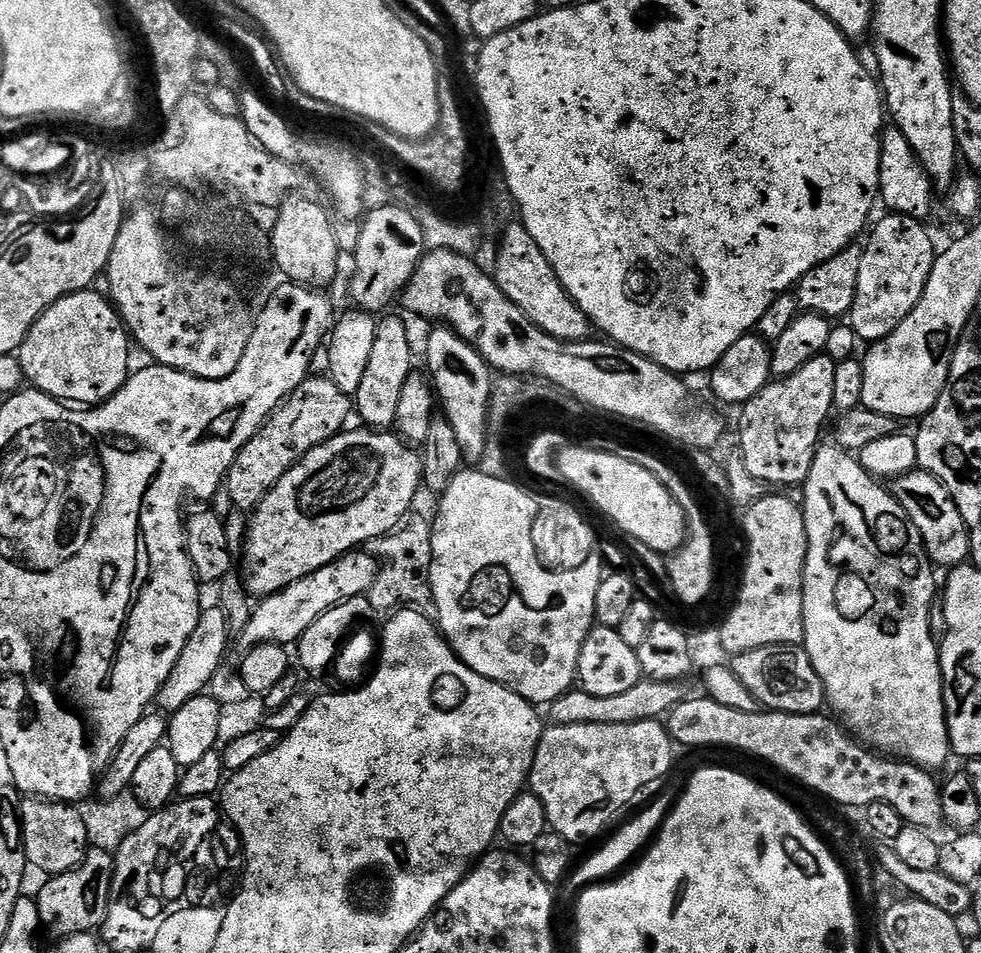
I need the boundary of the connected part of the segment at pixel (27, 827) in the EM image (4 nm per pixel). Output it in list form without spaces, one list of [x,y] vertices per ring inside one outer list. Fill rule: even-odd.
[[[24,798],[19,801],[18,815],[24,856],[29,865],[44,872],[45,877],[74,870],[86,858],[90,845],[83,814],[76,804],[65,804],[43,798]]]

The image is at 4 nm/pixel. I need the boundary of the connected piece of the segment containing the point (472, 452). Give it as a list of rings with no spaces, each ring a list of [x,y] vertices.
[[[436,326],[428,336],[428,368],[427,375],[434,389],[434,395],[442,409],[442,415],[454,426],[454,434],[458,437],[458,446],[462,448],[465,461],[479,461],[483,452],[487,448],[488,434],[488,405],[491,398],[492,385],[494,381],[493,369],[488,367],[488,363],[478,354],[474,346],[470,346],[464,339],[447,326]]]

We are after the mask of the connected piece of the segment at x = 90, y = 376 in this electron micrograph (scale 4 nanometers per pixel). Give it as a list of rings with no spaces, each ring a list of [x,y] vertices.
[[[93,290],[75,292],[62,297],[54,306],[50,306],[34,322],[22,342],[18,359],[23,379],[28,380],[33,389],[45,392],[47,396],[67,402],[72,406],[95,406],[104,403],[128,380],[128,344],[130,333],[120,319],[119,312],[103,295]]]

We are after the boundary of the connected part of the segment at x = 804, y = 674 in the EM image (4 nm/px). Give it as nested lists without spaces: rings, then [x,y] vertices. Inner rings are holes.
[[[762,646],[758,650],[750,650],[731,657],[730,666],[734,674],[738,674],[742,686],[746,686],[750,694],[754,694],[761,709],[770,712],[810,714],[819,713],[825,707],[824,683],[822,678],[818,678],[818,670],[814,670],[814,662],[810,662],[808,652],[802,646]]]

